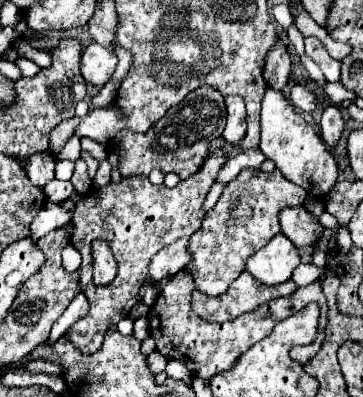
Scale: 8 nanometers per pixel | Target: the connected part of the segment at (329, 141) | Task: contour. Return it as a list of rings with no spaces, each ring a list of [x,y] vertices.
[[[328,105],[324,109],[322,121],[320,121],[320,133],[322,133],[322,139],[328,149],[332,149],[336,145],[342,131],[344,131],[344,119],[340,115],[340,109],[336,105]]]

